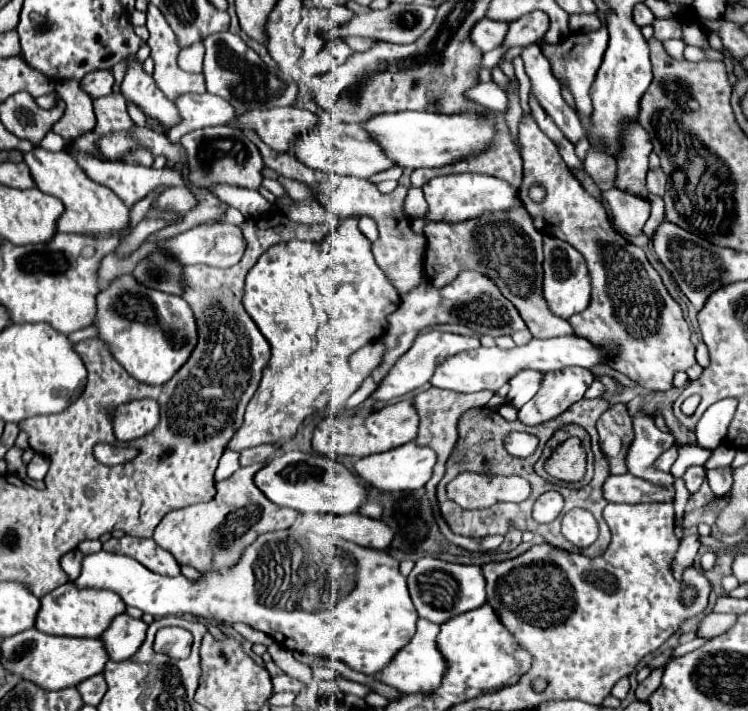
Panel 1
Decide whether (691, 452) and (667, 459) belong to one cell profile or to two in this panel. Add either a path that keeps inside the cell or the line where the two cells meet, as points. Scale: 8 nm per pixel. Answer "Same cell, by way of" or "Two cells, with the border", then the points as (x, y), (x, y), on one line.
Two cells, with the border (670, 473), (671, 467), (675, 464), (675, 461), (678, 457), (678, 449), (675, 447), (674, 444)

